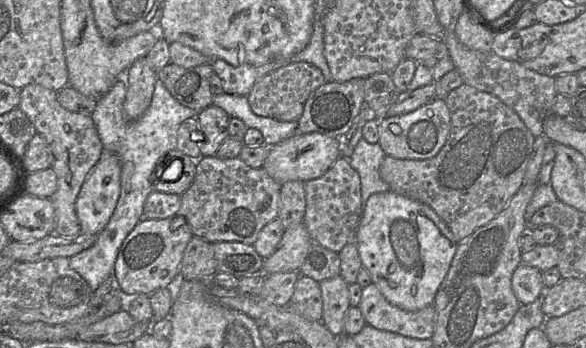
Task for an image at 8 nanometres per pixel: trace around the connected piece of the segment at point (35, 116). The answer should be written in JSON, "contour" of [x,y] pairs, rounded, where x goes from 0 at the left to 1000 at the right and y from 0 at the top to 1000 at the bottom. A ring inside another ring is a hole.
{"contour":[[[53,239],[34,259],[31,305],[70,385],[92,448],[87,483],[97,506],[97,543],[84,569],[94,603],[92,670],[102,681],[131,681],[138,672],[130,615],[130,572],[154,491],[169,463],[177,431],[155,330],[116,319],[97,284],[97,264]]]}

